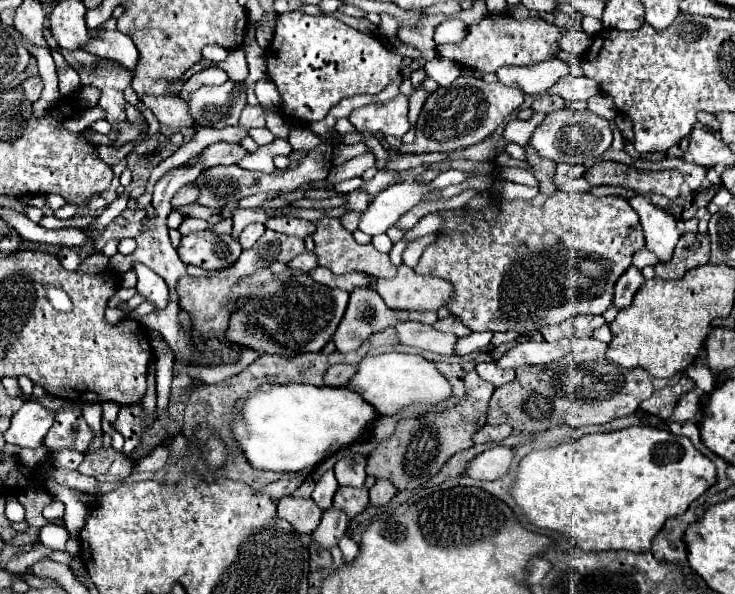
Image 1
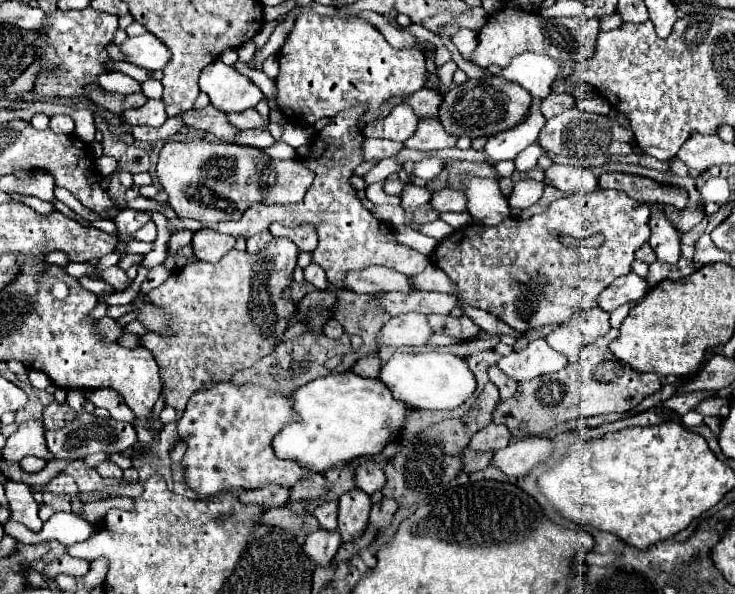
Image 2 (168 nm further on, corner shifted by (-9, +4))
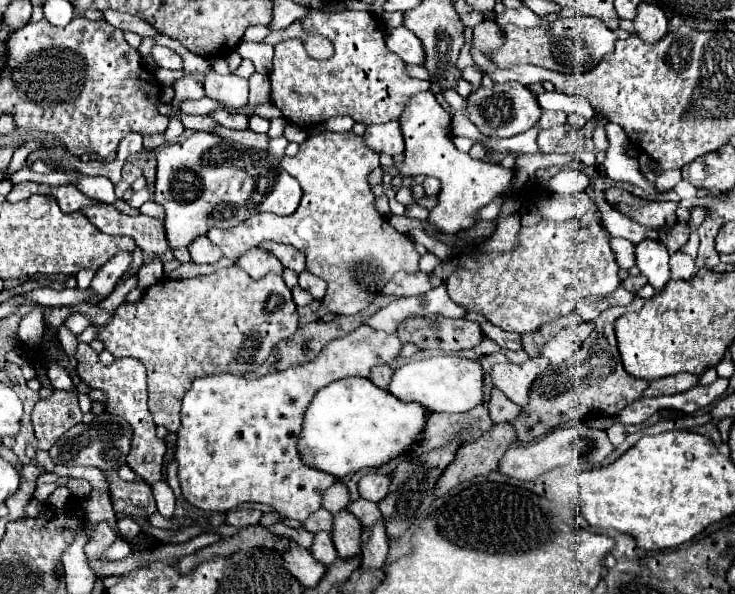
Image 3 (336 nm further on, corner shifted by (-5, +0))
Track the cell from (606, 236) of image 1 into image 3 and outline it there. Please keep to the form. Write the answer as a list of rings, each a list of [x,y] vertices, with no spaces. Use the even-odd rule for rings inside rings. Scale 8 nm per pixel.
[[[586,212],[566,222],[540,220],[536,226],[520,228],[518,244],[510,252],[484,252],[482,246],[476,252],[466,252],[454,258],[456,270],[446,280],[448,296],[470,312],[482,314],[492,324],[506,332],[536,332],[542,324],[572,314],[586,296],[610,296],[622,282],[618,278],[618,264],[610,248],[610,234],[600,224],[598,212]]]

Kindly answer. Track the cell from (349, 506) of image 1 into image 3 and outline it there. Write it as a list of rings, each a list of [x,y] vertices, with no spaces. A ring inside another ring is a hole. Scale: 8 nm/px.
[[[338,510],[334,514],[332,542],[342,558],[360,554],[360,534],[362,534],[362,524],[354,514],[350,514],[348,510]]]

